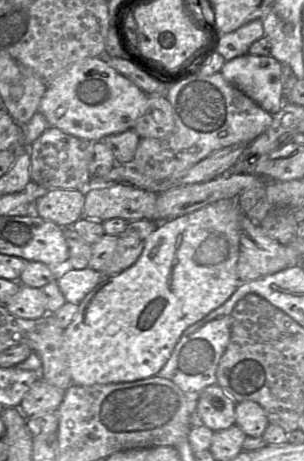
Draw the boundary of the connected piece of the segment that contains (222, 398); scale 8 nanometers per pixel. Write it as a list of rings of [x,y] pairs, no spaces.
[[[217,384],[204,388],[198,398],[196,420],[212,431],[235,425],[236,402]]]

